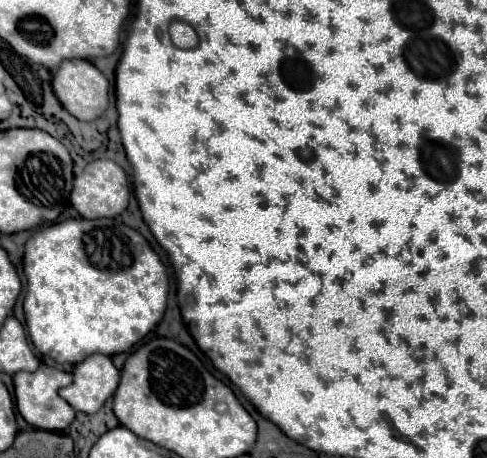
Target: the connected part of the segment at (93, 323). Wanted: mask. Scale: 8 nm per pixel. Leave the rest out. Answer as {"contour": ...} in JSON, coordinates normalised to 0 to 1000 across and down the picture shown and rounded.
{"contour":[[[138,478],[125,487],[109,487],[84,504],[76,504],[68,517],[55,522],[51,531],[51,566],[47,566],[47,596],[55,605],[55,644],[51,644],[51,701],[55,701],[55,723],[60,736],[72,753],[72,762],[97,779],[105,779],[117,793],[166,793],[175,779],[191,775],[191,771],[211,771],[211,775],[240,775],[240,771],[257,771],[265,766],[273,753],[281,753],[290,740],[298,740],[310,718],[322,714],[322,705],[331,701],[335,683],[339,683],[339,666],[343,666],[343,587],[331,574],[326,557],[310,544],[310,535],[302,531],[302,522],[261,496],[248,478]]]}

